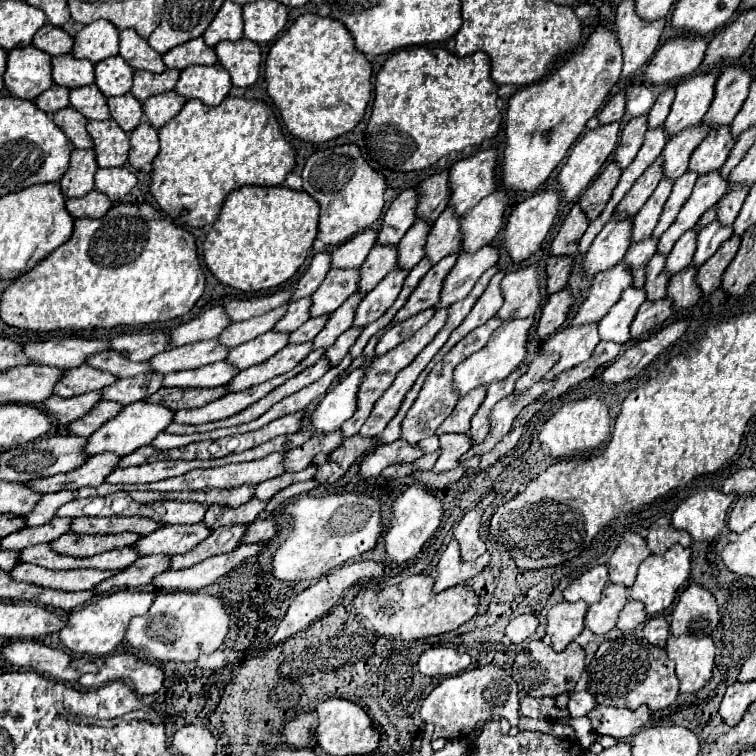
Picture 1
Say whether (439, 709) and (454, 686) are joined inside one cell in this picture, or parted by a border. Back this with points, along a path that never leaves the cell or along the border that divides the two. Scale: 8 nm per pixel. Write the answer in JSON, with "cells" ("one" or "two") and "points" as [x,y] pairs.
{"cells":"one","points":[[450,698]]}

